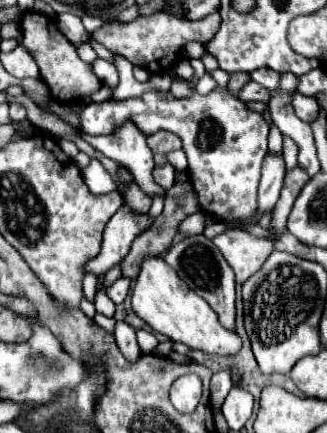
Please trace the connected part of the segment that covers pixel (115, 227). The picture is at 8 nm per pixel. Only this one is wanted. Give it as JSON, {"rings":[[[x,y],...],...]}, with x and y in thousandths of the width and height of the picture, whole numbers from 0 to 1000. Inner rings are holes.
{"rings":[[[373,471],[373,480],[349,494],[349,503],[336,503],[336,513],[324,517],[318,559],[300,596],[281,596],[275,605],[263,605],[257,633],[312,637],[318,628],[330,628],[349,610],[361,610],[391,587],[404,554],[428,536],[440,536],[459,517],[465,517],[465,503],[416,499],[398,490],[385,471]]]}

